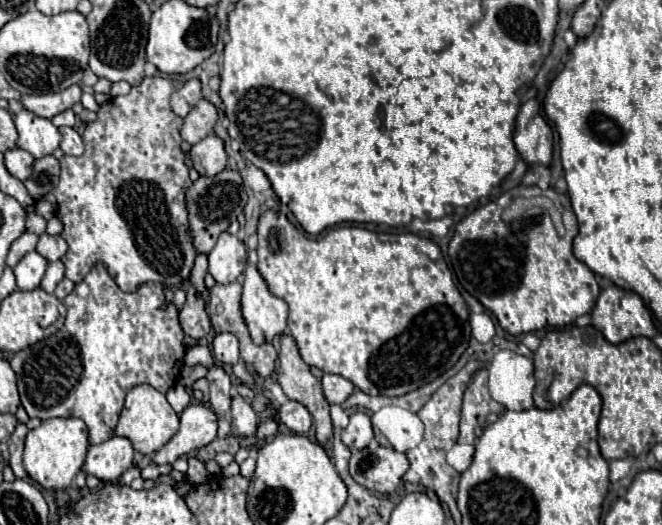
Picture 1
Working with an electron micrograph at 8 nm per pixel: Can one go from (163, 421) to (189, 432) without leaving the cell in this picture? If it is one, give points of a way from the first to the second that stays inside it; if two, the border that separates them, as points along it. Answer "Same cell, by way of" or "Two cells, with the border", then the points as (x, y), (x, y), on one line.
Two cells, with the border (150, 458), (153, 454), (156, 454), (158, 449), (166, 445), (174, 436), (174, 433), (178, 431), (179, 414)

